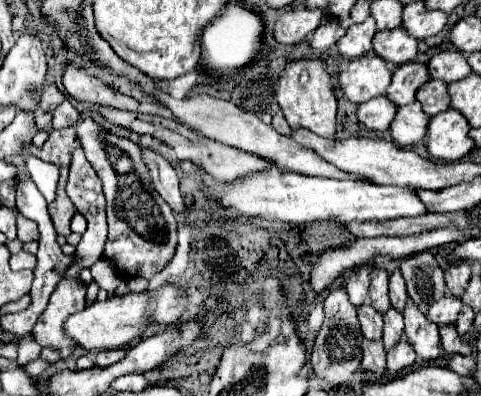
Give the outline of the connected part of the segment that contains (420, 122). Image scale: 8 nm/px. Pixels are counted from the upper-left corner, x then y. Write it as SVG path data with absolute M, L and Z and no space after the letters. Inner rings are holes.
M416 102L400 106L392 124L390 132L398 146L412 146L420 142L428 132L428 120L430 116L422 110L422 106Z

